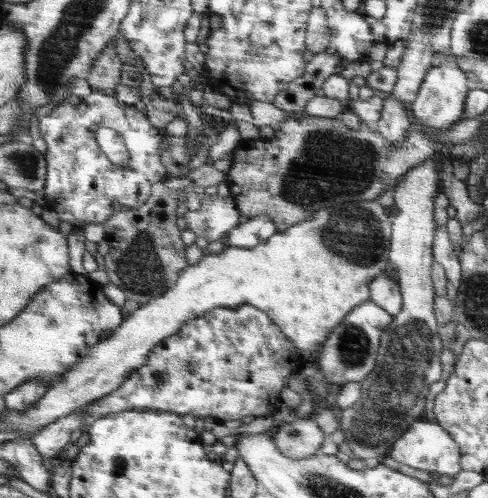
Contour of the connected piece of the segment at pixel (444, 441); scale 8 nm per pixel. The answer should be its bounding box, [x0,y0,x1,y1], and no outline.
[390,419,462,477]

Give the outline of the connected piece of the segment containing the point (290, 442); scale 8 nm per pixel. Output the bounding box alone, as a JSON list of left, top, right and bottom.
[271,416,325,461]

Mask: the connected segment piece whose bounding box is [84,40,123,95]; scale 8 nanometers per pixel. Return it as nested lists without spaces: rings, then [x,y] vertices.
[[[113,40],[84,75],[87,83],[91,86],[91,90],[102,91],[107,95],[116,94],[116,87],[120,83],[122,65],[123,62],[120,62],[116,56]]]

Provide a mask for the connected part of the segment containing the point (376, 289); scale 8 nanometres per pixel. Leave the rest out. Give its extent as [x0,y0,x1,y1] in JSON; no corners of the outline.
[369,272,402,314]

